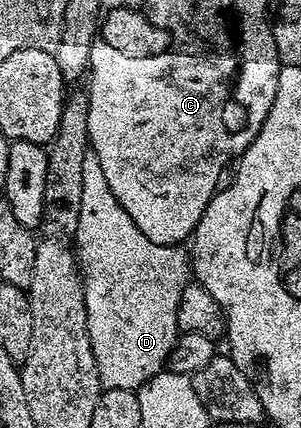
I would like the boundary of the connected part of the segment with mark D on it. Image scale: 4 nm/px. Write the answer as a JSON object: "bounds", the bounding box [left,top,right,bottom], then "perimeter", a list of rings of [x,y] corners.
{"bounds":[73,150,193,390],"perimeter":[[[88,150],[85,154],[82,174],[85,191],[81,194],[79,222],[73,228],[73,244],[83,274],[89,342],[93,346],[93,358],[97,358],[99,383],[104,389],[137,390],[164,371],[175,339],[181,334],[177,326],[177,305],[181,303],[181,290],[185,290],[192,279],[193,269],[182,247],[158,244],[137,230],[137,222],[133,222],[133,218],[125,214],[125,206],[113,198],[113,190],[109,190],[95,152]]]}

